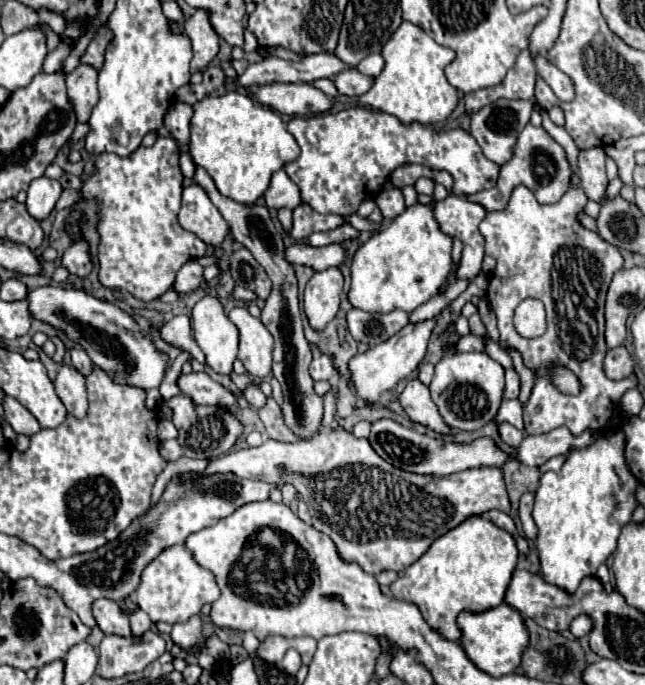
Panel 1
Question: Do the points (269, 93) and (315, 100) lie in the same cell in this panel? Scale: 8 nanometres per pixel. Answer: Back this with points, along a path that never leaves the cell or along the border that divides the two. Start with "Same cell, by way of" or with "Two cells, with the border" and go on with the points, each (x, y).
Same cell, by way of (313, 97)

